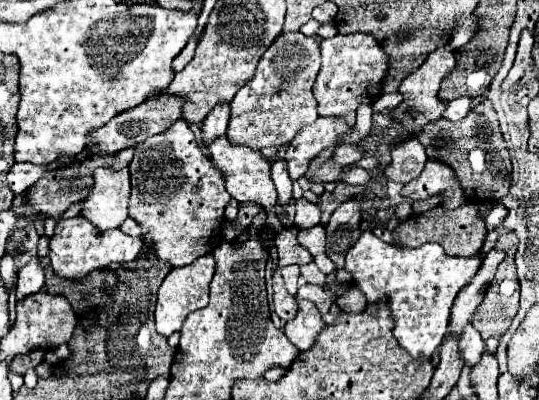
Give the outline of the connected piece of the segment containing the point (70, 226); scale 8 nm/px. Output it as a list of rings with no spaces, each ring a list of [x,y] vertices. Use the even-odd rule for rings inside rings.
[[[75,216],[75,218],[69,218],[69,220],[57,222],[55,234],[51,236],[49,246],[51,246],[49,260],[51,260],[51,266],[53,266],[55,274],[59,274],[63,278],[79,280],[79,278],[89,276],[93,270],[103,270],[111,264],[133,262],[135,258],[139,258],[139,254],[143,250],[143,240],[127,236],[121,230],[99,232],[95,226],[91,226],[89,220],[85,220],[81,216]]]

